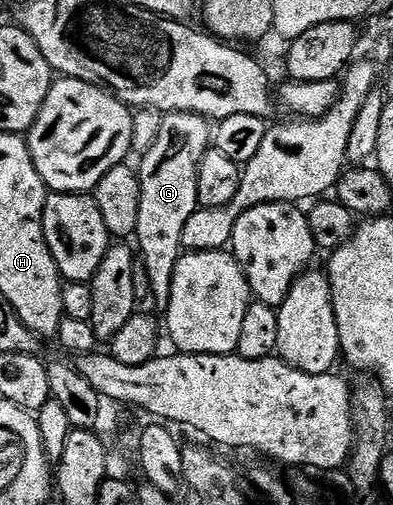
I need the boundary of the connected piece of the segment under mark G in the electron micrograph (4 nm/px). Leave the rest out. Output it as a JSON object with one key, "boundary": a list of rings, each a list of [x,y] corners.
{"boundary":[[[171,112],[163,115],[160,134],[150,149],[141,153],[142,165],[137,165],[140,182],[140,218],[136,233],[136,252],[148,272],[151,287],[149,299],[158,310],[170,304],[172,278],[176,262],[183,255],[182,235],[188,218],[200,208],[198,203],[198,171],[204,154],[212,147],[212,124],[205,116],[191,112]]]}

